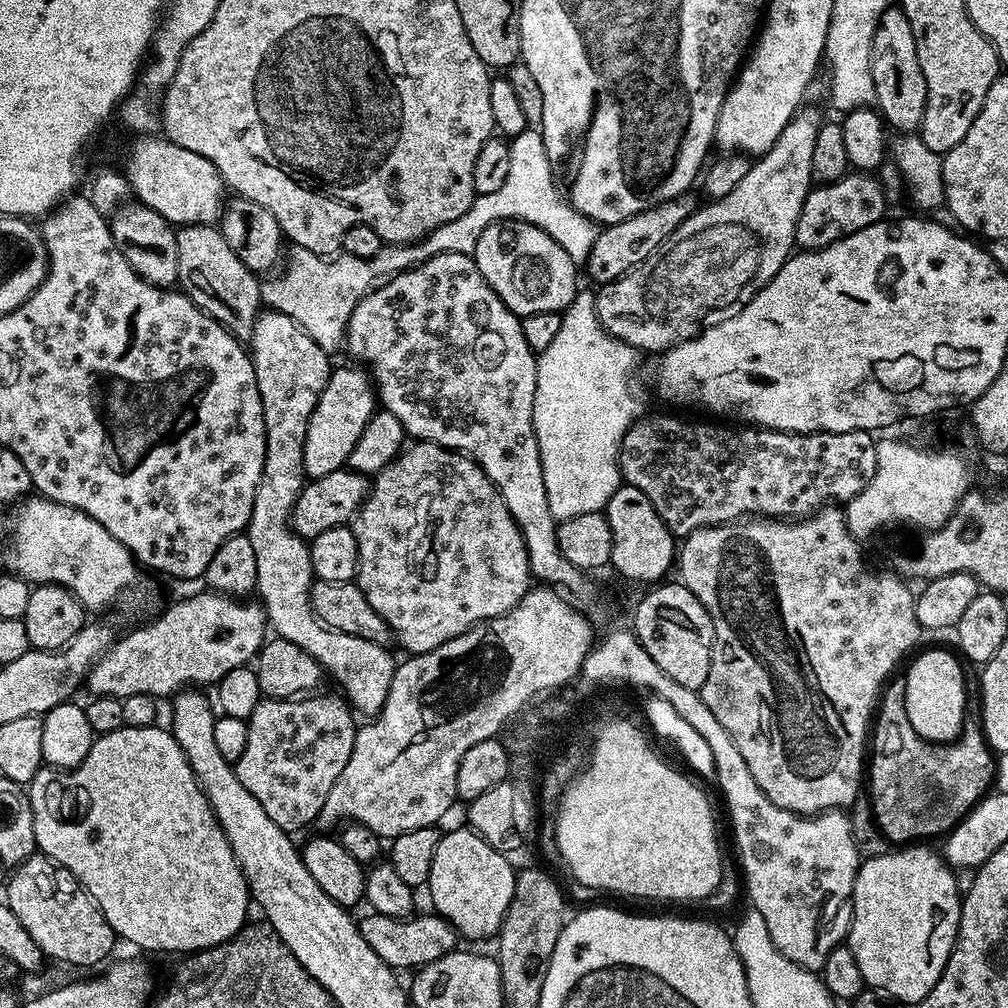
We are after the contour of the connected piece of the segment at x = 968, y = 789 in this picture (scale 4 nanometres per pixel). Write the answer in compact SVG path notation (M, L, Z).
M903 679L887 681L870 736L870 772L872 768L872 812L885 838L896 843L893 845L924 842L927 836L943 837L993 787L996 765L984 736L979 695L969 695L966 708L964 729L959 736L951 743L931 743L923 740L910 726L910 718L906 718Z

